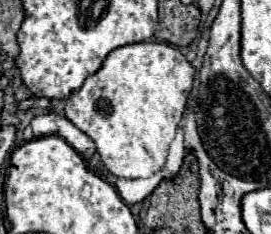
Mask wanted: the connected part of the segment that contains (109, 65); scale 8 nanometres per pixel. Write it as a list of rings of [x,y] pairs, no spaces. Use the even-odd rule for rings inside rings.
[[[135,43],[125,45],[111,51],[101,69],[85,79],[79,91],[75,91],[65,103],[67,119],[77,125],[83,133],[87,133],[101,155],[105,167],[123,179],[137,179],[137,177],[151,177],[157,173],[167,159],[167,149],[175,137],[179,127],[181,115],[185,111],[185,103],[191,91],[195,69],[185,59],[185,55],[171,45],[165,43]]]

